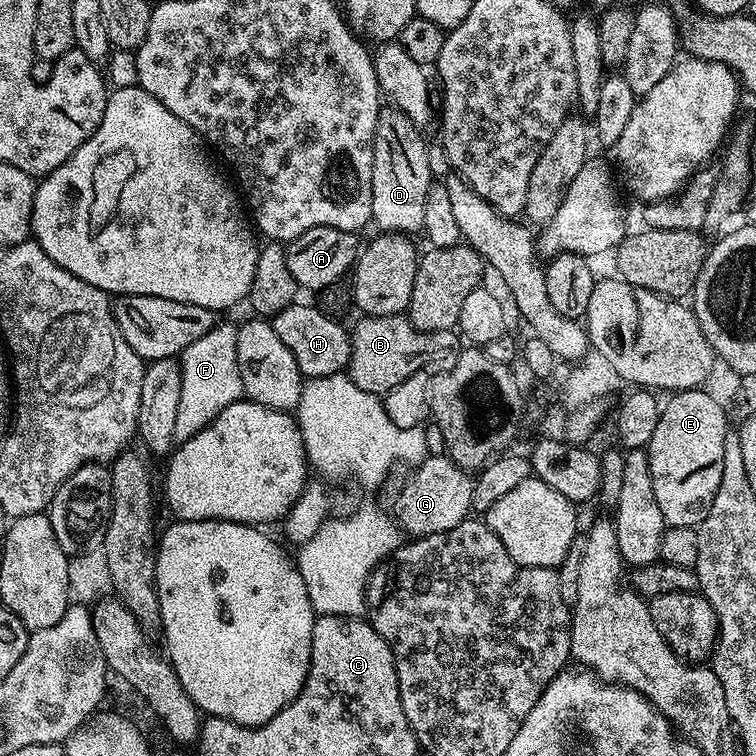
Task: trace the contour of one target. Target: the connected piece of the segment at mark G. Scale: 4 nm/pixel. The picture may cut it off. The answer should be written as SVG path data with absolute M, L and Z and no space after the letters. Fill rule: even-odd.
M447 454L427 456L411 472L412 480L406 481L396 496L394 511L396 523L409 537L442 534L446 530L454 530L454 526L469 519L472 512L473 477L465 469L459 468Z

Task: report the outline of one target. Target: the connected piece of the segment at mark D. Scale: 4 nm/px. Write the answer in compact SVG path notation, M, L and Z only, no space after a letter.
M391 106L381 107L378 126L372 139L372 218L371 223L377 224L381 233L399 232L401 234L416 234L423 229L427 190L433 184L434 177L427 166L426 140L419 136L417 125Z

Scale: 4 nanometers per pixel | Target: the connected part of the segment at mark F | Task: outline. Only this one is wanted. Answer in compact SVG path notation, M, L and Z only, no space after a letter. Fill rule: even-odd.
M217 323L210 334L202 334L198 342L190 342L178 359L182 370L182 399L178 402L178 419L174 425L176 440L189 440L198 434L226 406L245 399L242 377L238 372L237 347L235 346L237 325Z

